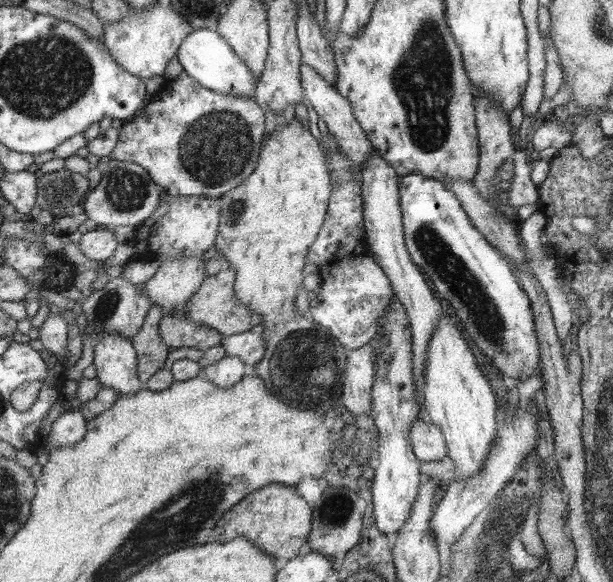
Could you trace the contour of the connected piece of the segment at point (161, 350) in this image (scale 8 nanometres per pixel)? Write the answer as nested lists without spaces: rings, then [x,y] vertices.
[[[154,305],[148,311],[141,329],[132,337],[132,343],[136,348],[138,359],[138,376],[146,382],[154,373],[157,373],[165,363],[168,353],[171,351],[161,339],[159,322],[163,311],[158,305]]]

